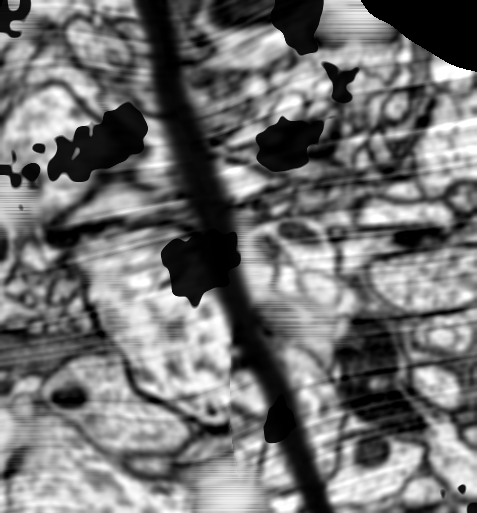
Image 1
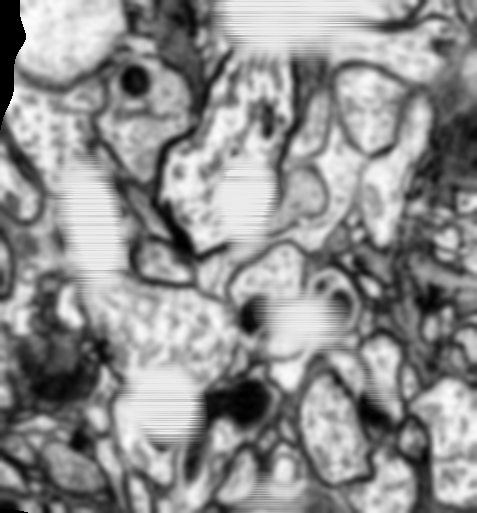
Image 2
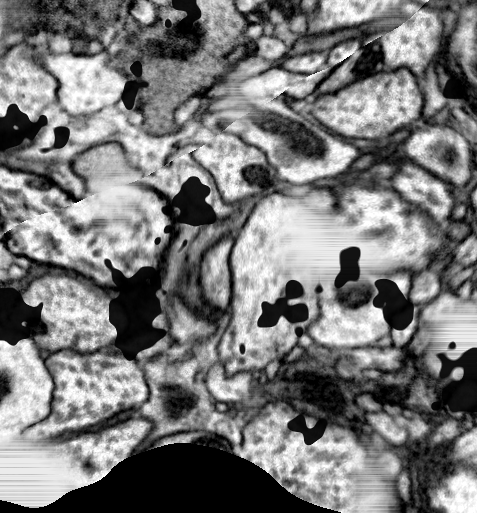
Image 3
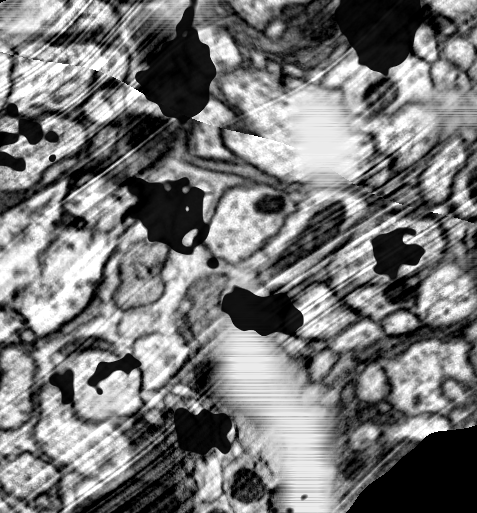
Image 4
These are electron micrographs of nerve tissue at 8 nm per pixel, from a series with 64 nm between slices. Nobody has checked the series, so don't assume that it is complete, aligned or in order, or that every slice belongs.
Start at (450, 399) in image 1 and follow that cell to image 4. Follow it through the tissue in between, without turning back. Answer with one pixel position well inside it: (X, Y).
(436, 181)

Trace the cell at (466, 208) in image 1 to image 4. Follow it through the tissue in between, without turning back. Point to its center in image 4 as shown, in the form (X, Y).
(399, 323)

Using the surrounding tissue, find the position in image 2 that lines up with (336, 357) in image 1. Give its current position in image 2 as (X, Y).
(237, 374)

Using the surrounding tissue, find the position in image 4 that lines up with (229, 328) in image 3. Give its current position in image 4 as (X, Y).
(234, 106)

